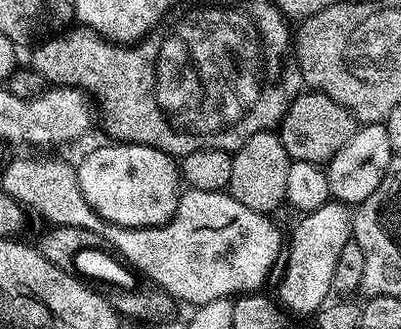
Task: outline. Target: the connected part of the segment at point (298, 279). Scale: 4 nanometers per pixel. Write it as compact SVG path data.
M329 201L322 209L314 209L303 216L304 219L292 231L292 244L286 247L284 280L280 283L279 302L289 312L309 311L315 313L329 302L333 294L332 282L334 269L338 262L338 253L342 253L342 245L353 238L352 215L345 204Z

